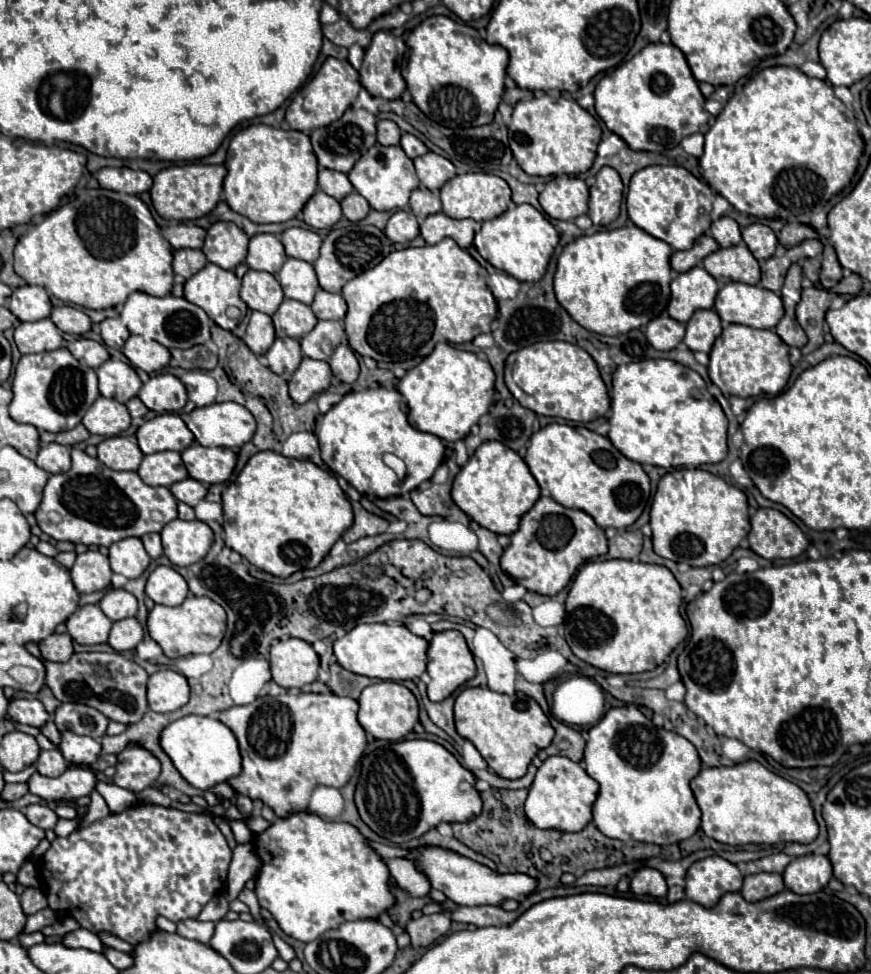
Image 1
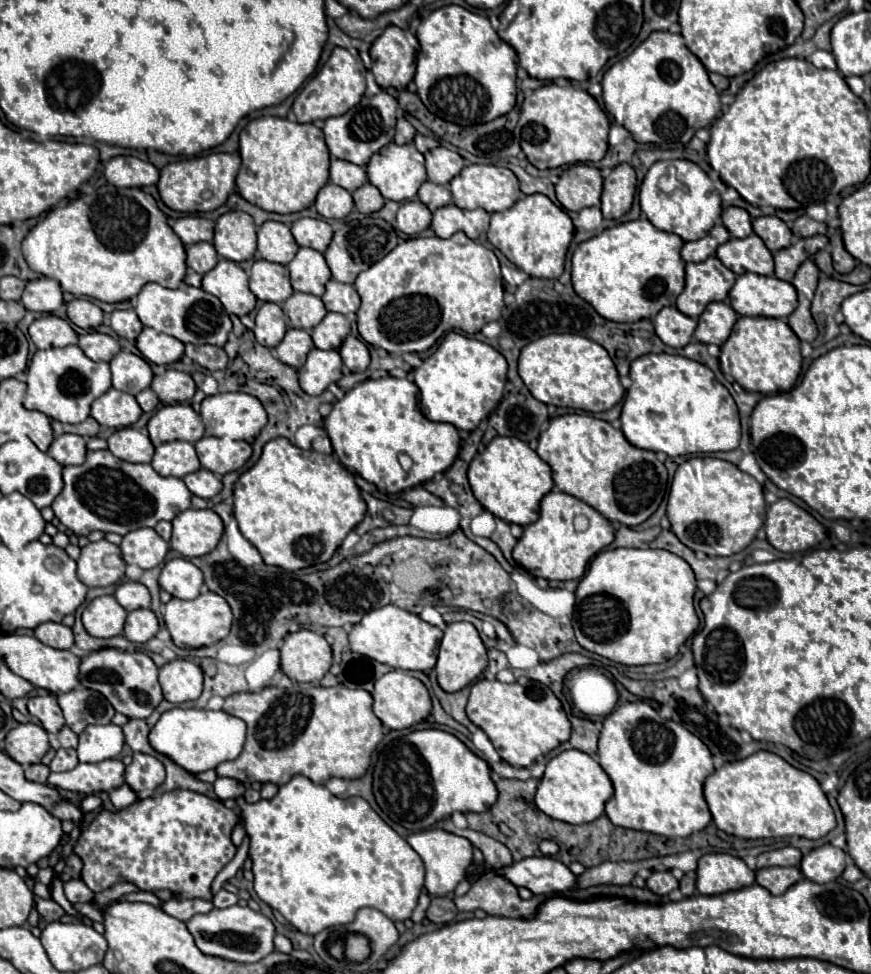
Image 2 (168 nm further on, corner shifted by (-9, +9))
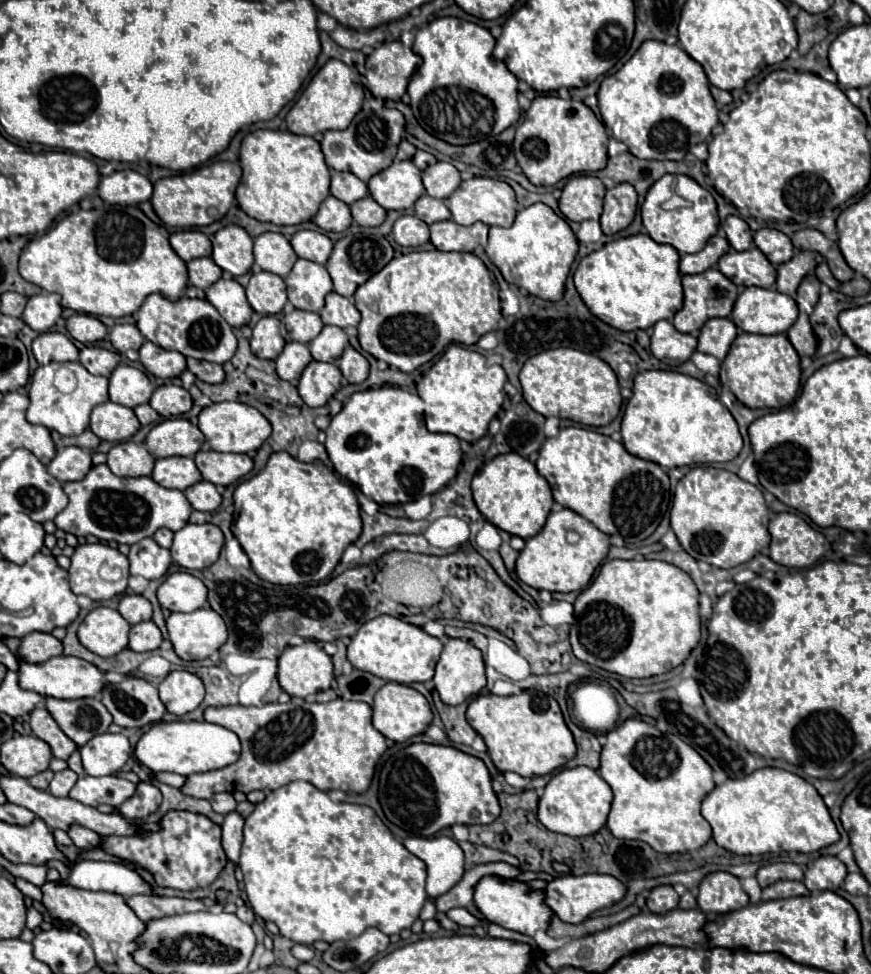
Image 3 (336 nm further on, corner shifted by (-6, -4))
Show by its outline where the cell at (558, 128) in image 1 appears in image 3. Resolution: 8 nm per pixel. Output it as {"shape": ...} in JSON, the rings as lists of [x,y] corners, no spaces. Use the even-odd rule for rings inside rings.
{"shape":[[[540,95],[532,101],[514,137],[516,161],[534,185],[556,185],[574,173],[594,173],[604,169],[608,161],[606,147],[606,127],[588,105],[552,95]]]}

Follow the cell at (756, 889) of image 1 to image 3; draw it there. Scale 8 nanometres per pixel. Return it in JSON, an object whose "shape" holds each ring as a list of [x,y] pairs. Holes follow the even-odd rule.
{"shape":[[[776,881],[762,889],[762,901],[774,901],[774,899],[788,899],[796,895],[808,895],[808,889],[802,881]]]}

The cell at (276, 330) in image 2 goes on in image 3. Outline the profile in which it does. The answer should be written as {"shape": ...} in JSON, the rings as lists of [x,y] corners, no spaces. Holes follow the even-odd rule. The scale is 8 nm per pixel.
{"shape":[[[274,315],[262,317],[252,333],[250,345],[252,345],[252,353],[260,359],[276,359],[280,355],[280,351],[284,349],[286,339],[280,333],[280,321]]]}

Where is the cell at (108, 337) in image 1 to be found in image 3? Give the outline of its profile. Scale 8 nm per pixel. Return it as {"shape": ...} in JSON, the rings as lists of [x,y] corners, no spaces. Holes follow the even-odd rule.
{"shape":[[[124,323],[124,325],[114,325],[110,331],[110,341],[116,347],[118,353],[126,353],[128,349],[140,349],[140,345],[144,343],[142,333],[138,331],[136,325]]]}

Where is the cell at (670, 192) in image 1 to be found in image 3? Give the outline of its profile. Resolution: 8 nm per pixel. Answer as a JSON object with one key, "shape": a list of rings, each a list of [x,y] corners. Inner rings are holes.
{"shape":[[[656,183],[652,185],[652,189],[648,189],[646,201],[642,205],[642,223],[648,231],[648,235],[656,241],[656,243],[668,243],[674,249],[678,249],[678,253],[686,255],[686,253],[698,253],[700,249],[704,249],[706,241],[716,235],[718,231],[718,211],[716,211],[716,201],[714,197],[706,191],[706,201],[700,201],[702,205],[690,205],[686,209],[676,209],[676,211],[664,211],[660,205],[656,205]]]}

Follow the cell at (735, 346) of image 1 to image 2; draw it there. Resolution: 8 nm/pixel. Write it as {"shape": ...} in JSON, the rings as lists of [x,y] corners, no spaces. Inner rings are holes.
{"shape":[[[739,318],[729,340],[720,350],[720,369],[731,383],[741,384],[749,392],[779,394],[793,388],[801,374],[799,338],[785,320],[777,318]]]}

